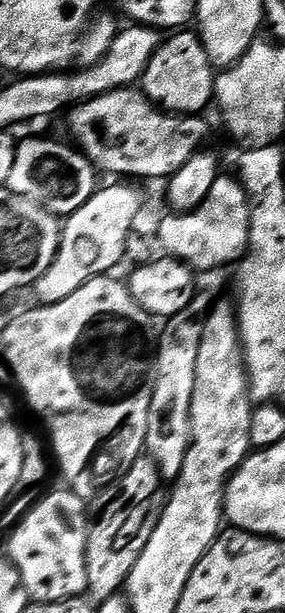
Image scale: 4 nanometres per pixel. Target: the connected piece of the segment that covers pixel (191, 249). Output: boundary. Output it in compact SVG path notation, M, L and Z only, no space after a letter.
M218 176L215 184L211 184L211 192L207 192L205 199L194 210L169 217L173 218L163 219L157 230L161 246L165 249L162 251L193 267L194 271L232 267L240 263L249 249L249 197L236 177Z

